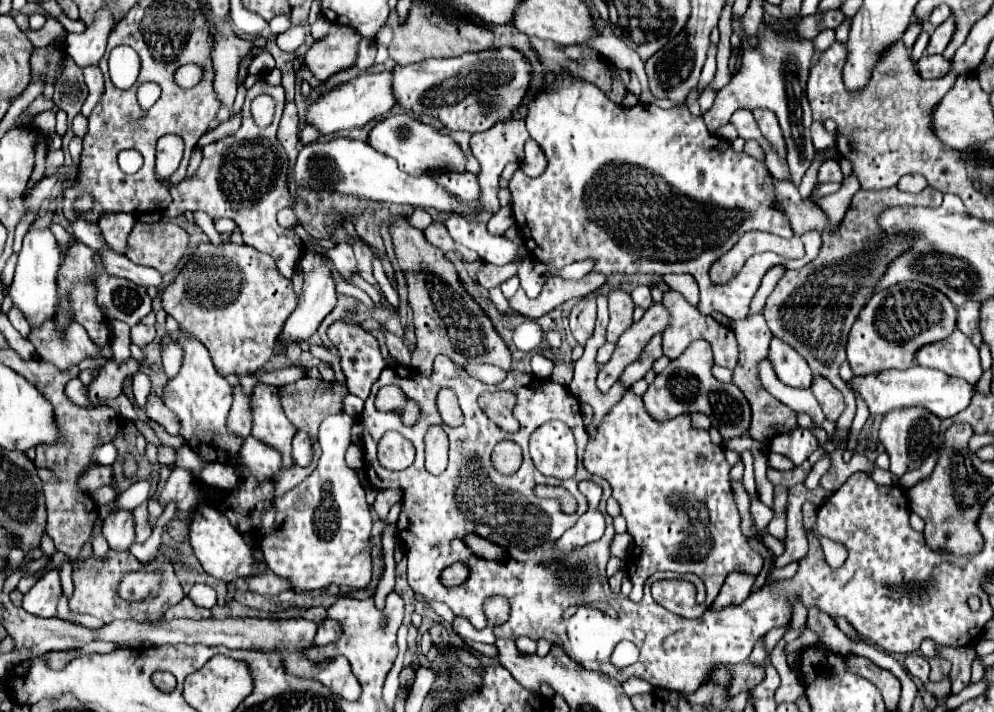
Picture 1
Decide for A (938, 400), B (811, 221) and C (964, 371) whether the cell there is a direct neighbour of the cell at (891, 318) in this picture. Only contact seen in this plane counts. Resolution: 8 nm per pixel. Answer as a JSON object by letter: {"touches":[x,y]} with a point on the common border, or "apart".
{"A":{"touches":[884,370]},"B":{"touches":[851,327]},"C":{"touches":[931,343]}}

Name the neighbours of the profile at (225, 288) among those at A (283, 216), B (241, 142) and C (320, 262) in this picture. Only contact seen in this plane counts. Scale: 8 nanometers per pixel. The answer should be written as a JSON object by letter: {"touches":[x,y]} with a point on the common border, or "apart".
{"A":"apart","B":{"touches":[271,258]},"C":{"touches":[288,316]}}

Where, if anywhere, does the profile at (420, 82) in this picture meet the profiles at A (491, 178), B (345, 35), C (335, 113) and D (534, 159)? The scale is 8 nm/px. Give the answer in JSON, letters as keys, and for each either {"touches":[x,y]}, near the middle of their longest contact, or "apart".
{"A":{"touches":[493,126]},"B":"apart","C":{"touches":[393,87]},"D":"apart"}

